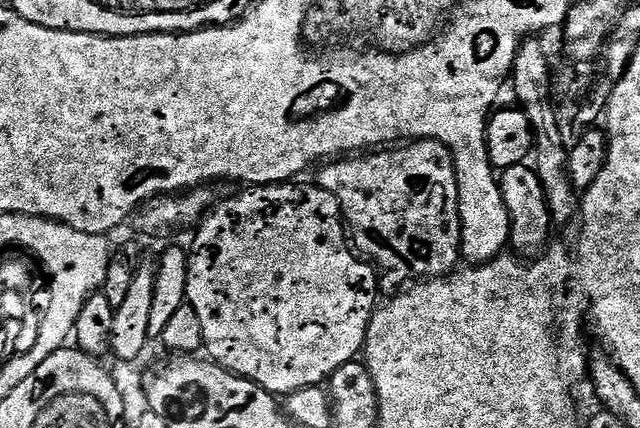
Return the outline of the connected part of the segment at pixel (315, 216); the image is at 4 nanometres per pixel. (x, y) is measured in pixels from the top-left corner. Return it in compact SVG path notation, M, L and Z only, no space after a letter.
M303 181L255 185L250 189L240 190L243 191L240 195L235 195L224 203L223 200L216 202L207 212L203 222L198 224L194 232L195 244L189 247L187 256L187 303L193 309L197 309L197 317L201 317L201 329L205 329L203 345L206 354L227 371L261 385L276 397L286 397L306 387L326 384L331 375L337 373L337 369L341 369L341 365L356 362L358 355L355 354L358 351L360 354L364 350L367 330L380 302L379 295L381 296L379 276L374 266L366 258L356 254L349 242L349 231L345 226L343 211L339 208L337 197L333 197L333 193L321 186L310 187L307 183L299 182Z

